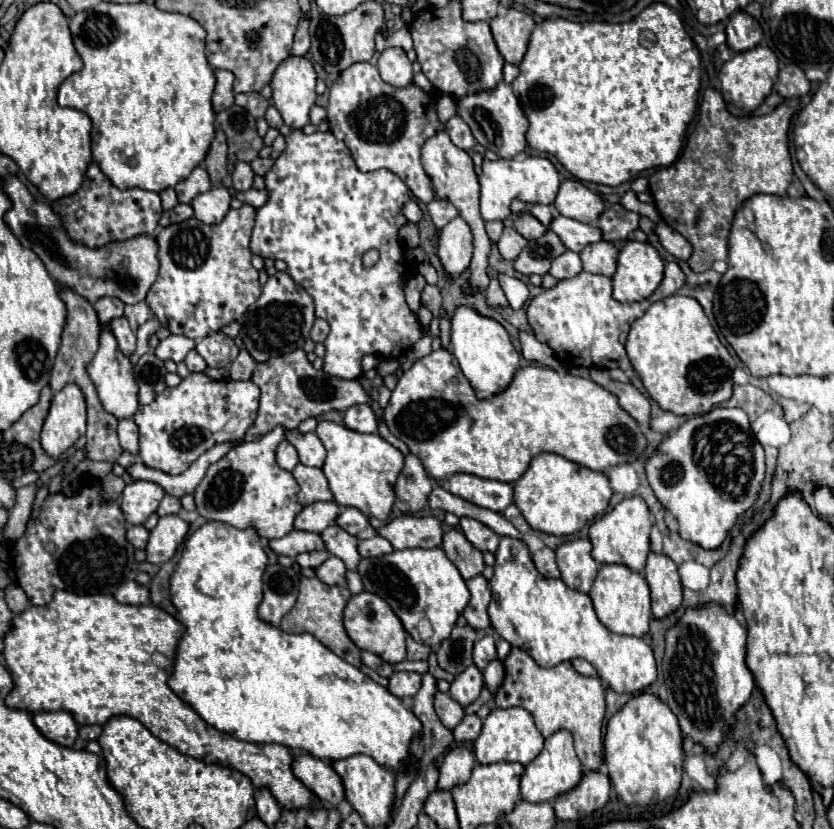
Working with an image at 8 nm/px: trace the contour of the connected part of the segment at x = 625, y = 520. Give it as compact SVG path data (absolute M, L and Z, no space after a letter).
M632 496L624 498L612 512L606 512L590 526L590 542L592 542L592 558L600 564L624 564L636 572L644 570L646 556L650 552L650 512L646 516L646 502L642 498Z

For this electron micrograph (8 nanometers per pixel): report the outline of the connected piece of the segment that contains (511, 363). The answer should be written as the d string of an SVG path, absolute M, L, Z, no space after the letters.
M458 306L452 316L452 354L456 356L464 376L470 380L478 398L490 398L502 392L518 370L520 360L506 328L494 318L478 314L470 306Z

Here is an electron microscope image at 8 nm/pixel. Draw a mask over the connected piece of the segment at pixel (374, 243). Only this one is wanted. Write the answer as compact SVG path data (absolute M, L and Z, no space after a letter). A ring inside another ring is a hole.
M292 130L290 136L286 136L286 150L280 154L280 158L274 162L272 170L264 176L266 180L266 190L268 190L268 200L262 208L256 210L256 224L254 224L254 232L252 232L252 240L250 240L250 250L252 254L256 256L262 256L262 258L280 258L288 264L288 274L292 276L292 280L296 284L300 284L314 300L314 306L316 306L316 318L324 318L328 324L330 324L330 334L328 338L324 340L324 346L326 346L326 356L324 356L324 372L330 374L330 376L336 376L336 378L344 378L344 380L356 380L362 376L362 356L364 354L382 354L382 356L390 356L390 358L400 358L402 352L408 352L424 334L426 330L420 326L420 320L418 316L408 308L406 300L404 300L404 276L412 276L412 268L414 264L406 258L406 250L400 242L400 228L408 222L406 216L402 214L402 206L406 202L410 202L410 190L408 186L390 170L376 170L376 172L360 172L348 146L342 142L342 140L336 140L332 132L314 132L314 134L304 134L302 130ZM376 248L380 252L380 260L376 262L376 266L372 268L364 268L362 266L362 254L366 250L372 250Z

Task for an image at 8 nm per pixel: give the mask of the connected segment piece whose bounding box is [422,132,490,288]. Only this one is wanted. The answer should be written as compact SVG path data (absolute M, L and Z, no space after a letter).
M438 132L436 136L428 138L422 146L422 164L426 174L432 180L434 186L434 200L448 200L452 202L460 216L468 222L468 226L472 228L472 236L474 236L474 256L470 262L472 268L472 280L470 280L470 288L484 288L488 286L488 274L486 274L486 266L488 266L488 252L490 252L490 238L486 236L484 230L484 220L480 216L480 208L478 208L478 198L480 198L480 186L478 186L478 176L474 172L474 164L472 158L468 156L468 152L460 150L458 146L452 144L450 136L446 132Z

